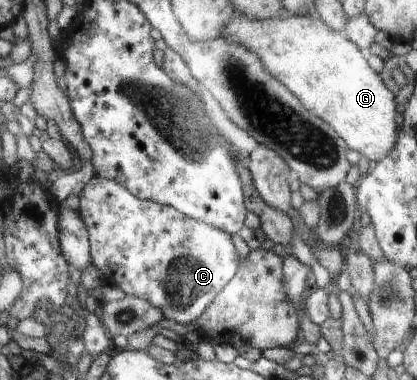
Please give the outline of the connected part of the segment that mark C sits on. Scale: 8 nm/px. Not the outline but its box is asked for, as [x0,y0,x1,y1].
[81,175,239,325]

